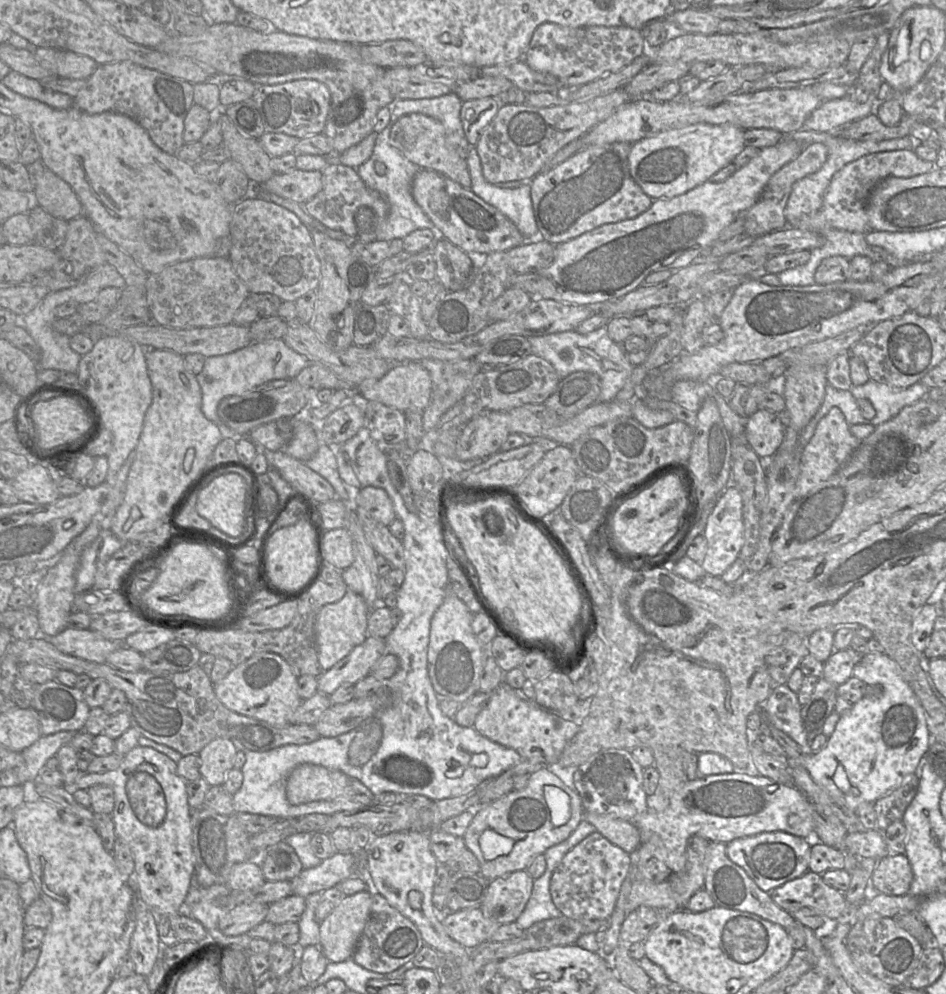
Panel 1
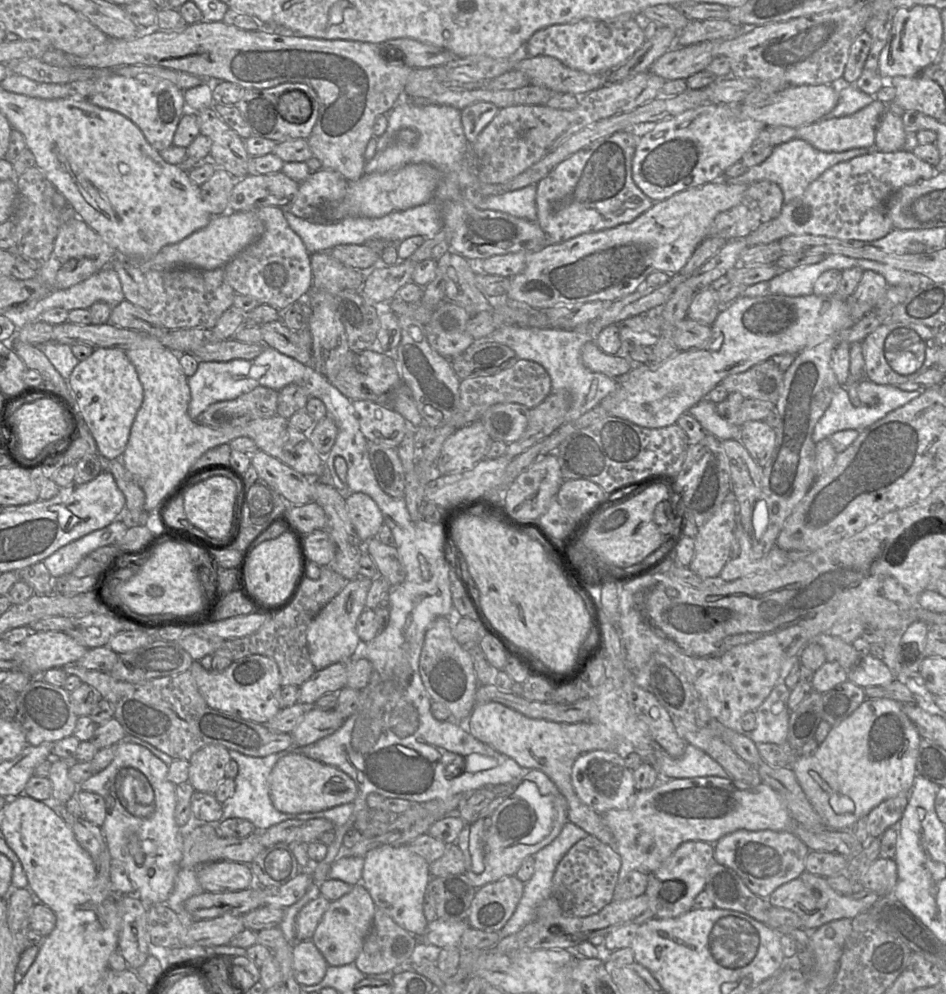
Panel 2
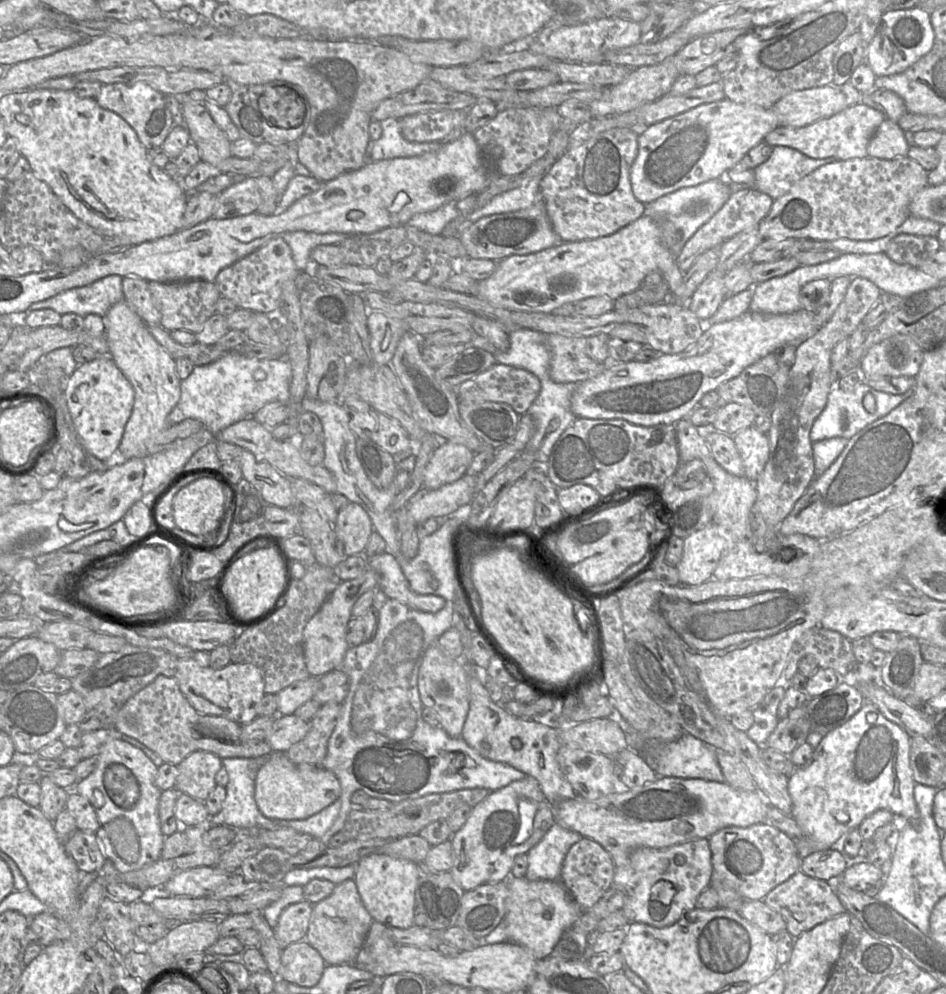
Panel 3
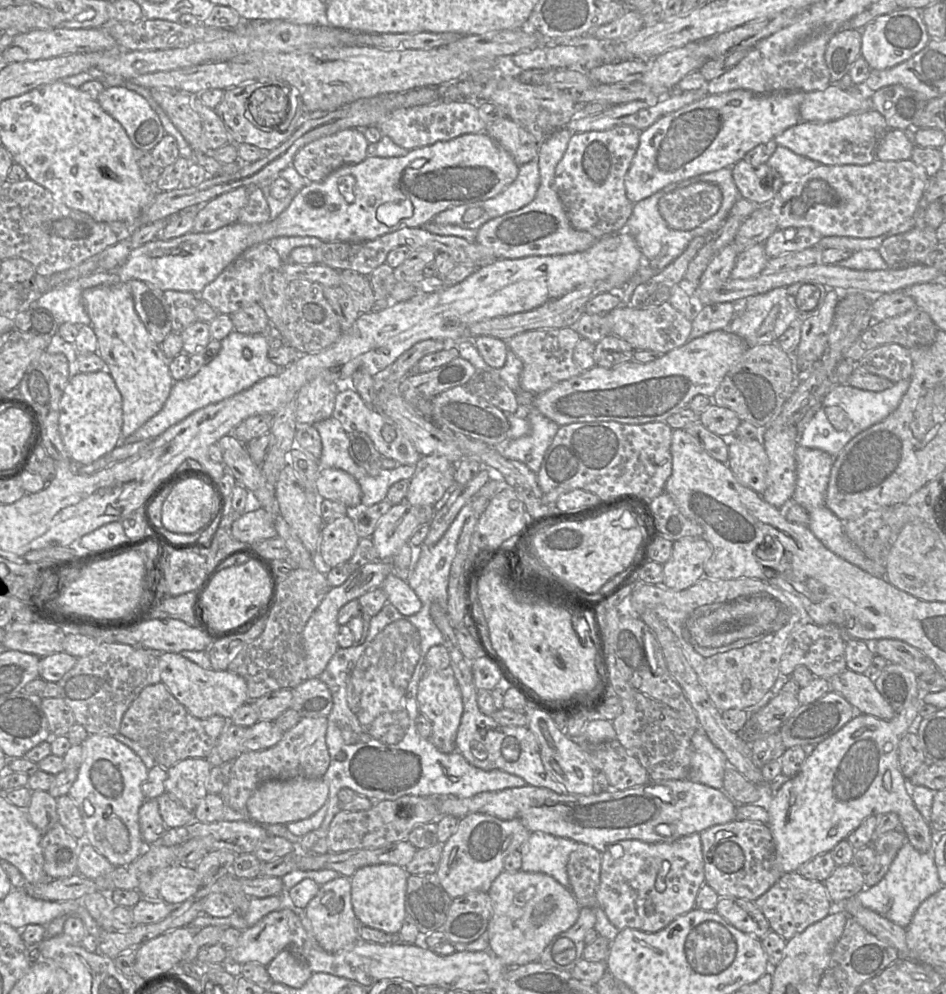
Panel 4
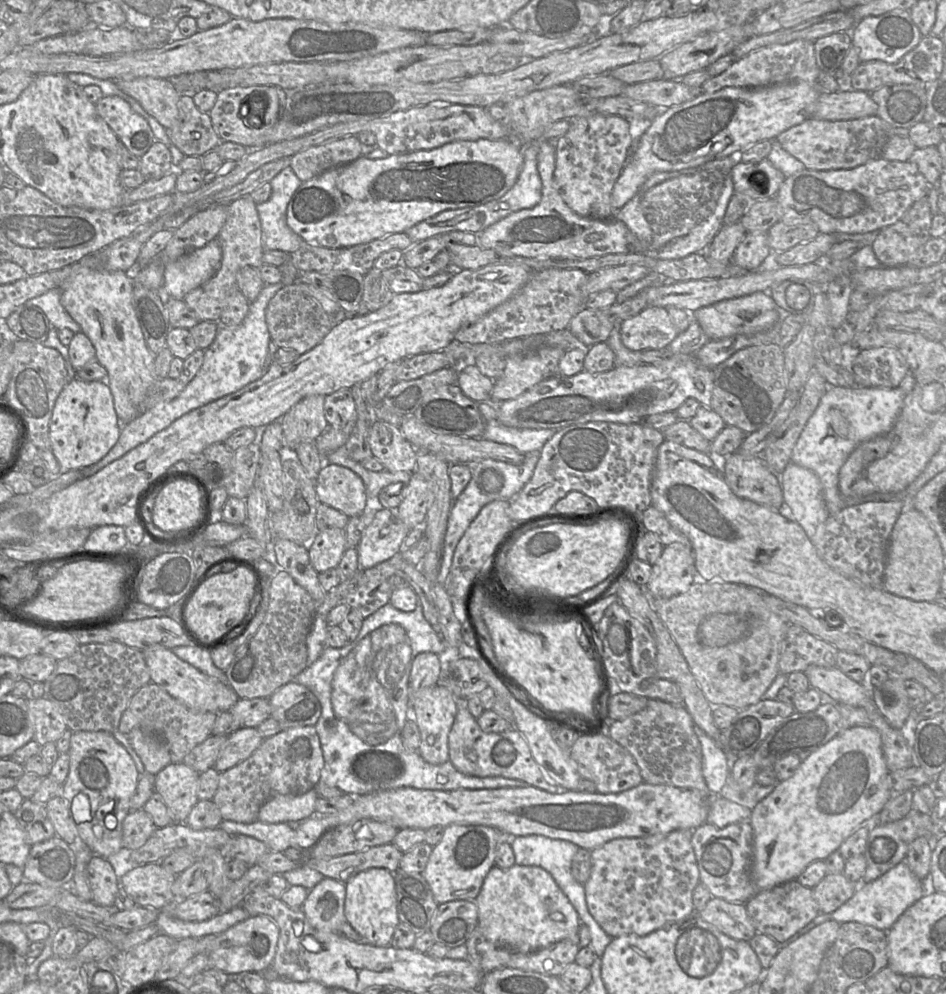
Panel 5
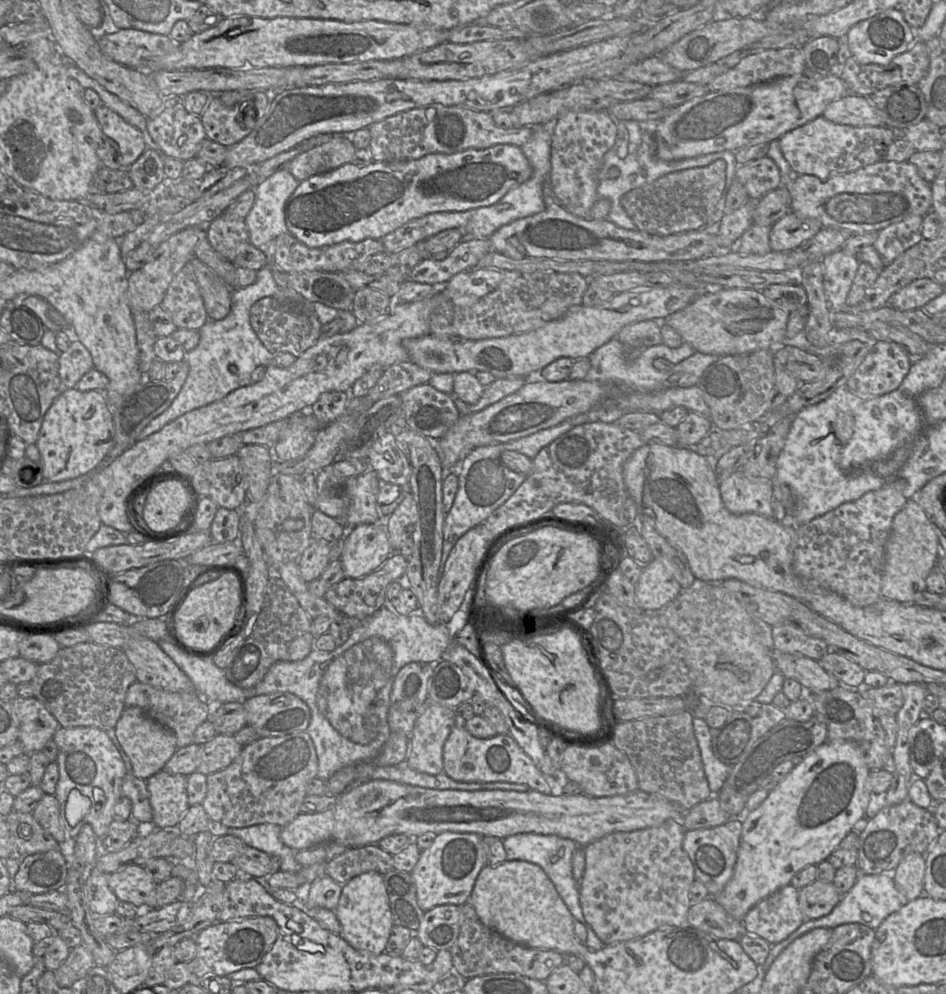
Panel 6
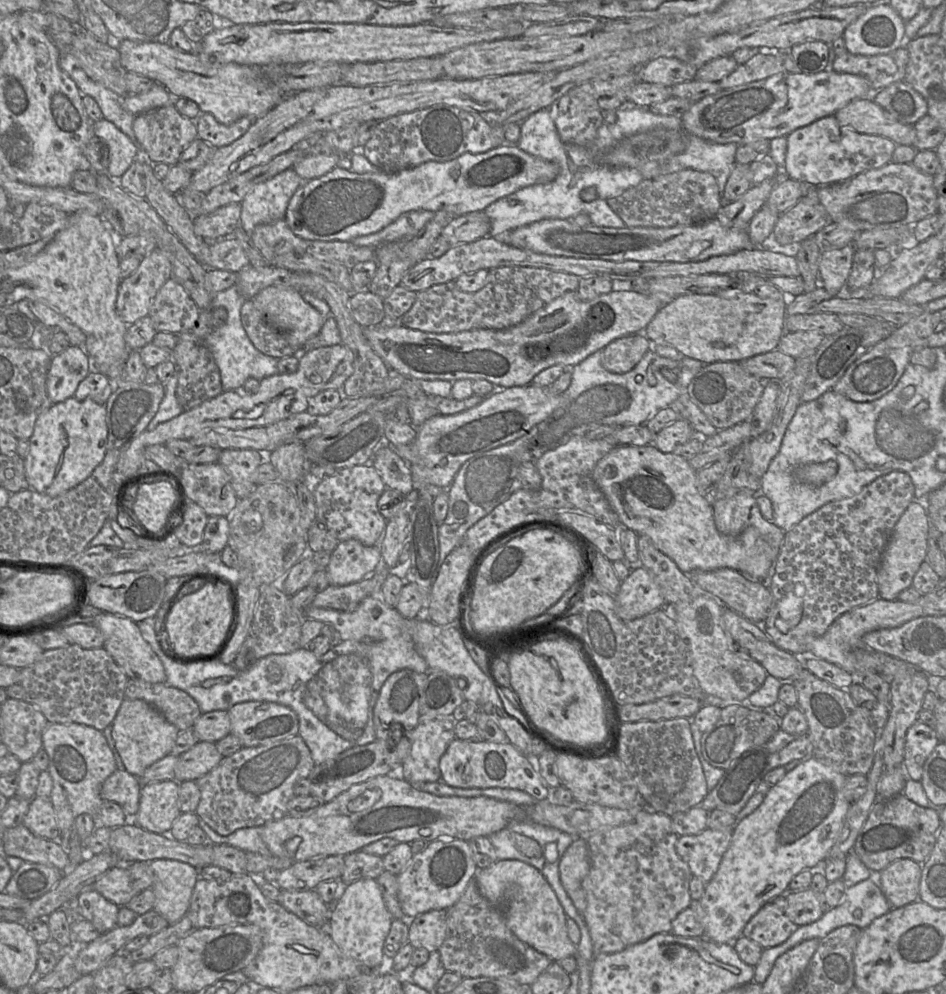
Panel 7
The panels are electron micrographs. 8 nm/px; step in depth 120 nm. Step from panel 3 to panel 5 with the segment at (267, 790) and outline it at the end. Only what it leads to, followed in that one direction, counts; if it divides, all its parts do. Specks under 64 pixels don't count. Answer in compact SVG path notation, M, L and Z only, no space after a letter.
M314 788L301 795L276 796L260 808L257 820L265 823L304 821L316 813L318 798Z

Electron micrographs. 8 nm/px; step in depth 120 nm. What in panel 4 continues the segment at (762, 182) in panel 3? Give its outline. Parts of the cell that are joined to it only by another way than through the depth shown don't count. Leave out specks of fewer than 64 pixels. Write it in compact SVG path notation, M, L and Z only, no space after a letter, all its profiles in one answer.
M779 145L766 163L779 172L784 184L798 180L820 165L817 161L798 155Z

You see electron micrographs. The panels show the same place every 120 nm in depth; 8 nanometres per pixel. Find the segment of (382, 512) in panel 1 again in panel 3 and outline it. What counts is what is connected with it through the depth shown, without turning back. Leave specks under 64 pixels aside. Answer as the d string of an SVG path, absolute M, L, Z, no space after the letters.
M349 502L338 512L335 531L343 545L344 555L349 557L363 553L374 528L366 510Z

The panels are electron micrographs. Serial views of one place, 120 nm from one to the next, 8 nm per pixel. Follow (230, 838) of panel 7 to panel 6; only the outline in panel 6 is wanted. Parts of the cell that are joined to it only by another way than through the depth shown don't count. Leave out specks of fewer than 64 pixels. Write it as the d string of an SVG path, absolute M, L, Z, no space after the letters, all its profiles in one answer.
M211 822L209 831L215 836L236 836L247 846L265 852L271 857L280 860L280 871L297 872L303 868L295 860L297 851L286 846L281 840L282 827L275 824L264 823L243 828L230 828L217 822Z

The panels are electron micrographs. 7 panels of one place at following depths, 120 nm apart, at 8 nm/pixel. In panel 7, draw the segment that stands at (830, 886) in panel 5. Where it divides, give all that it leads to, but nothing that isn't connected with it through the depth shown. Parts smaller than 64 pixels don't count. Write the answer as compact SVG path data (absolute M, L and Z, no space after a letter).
M806 888L786 893L786 915L796 925L803 926L818 920L826 911L823 893Z

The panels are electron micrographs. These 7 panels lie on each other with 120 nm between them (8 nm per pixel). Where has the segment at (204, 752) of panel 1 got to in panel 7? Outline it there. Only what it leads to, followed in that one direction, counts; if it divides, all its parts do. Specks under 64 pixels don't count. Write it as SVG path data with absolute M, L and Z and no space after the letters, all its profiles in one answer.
M175 780L142 785L134 823L145 830L169 835L173 823L181 814L178 789L179 783Z

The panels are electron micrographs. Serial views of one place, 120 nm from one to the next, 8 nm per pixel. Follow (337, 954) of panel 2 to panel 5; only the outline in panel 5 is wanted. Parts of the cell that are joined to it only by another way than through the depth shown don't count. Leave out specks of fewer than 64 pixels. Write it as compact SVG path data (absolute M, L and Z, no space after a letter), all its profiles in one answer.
M324 877L308 894L302 911L309 923L317 930L329 933L338 933L339 927L347 922L344 914L344 903L346 897L345 883Z

